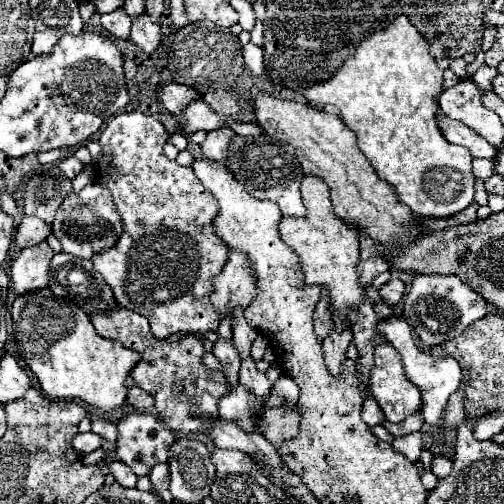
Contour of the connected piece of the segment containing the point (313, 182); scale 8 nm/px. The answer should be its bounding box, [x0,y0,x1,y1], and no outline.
[278,176,366,330]

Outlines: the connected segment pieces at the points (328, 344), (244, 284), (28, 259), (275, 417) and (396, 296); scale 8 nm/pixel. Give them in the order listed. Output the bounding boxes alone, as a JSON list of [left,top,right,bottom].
[[324,328,352,374],[212,250,256,318],[10,242,52,294],[262,406,300,446],[380,278,404,306]]

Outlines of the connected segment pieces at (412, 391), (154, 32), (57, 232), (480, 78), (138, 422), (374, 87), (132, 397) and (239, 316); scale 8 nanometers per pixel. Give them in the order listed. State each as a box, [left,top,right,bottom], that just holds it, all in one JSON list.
[[370,344,422,422],[130,14,160,54],[52,184,122,258],[474,64,498,90],[116,412,174,476],[298,18,474,218],[128,386,154,410],[232,310,258,360]]

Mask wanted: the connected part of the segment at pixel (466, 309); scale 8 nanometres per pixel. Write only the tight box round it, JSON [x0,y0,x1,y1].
[404,274,486,348]

